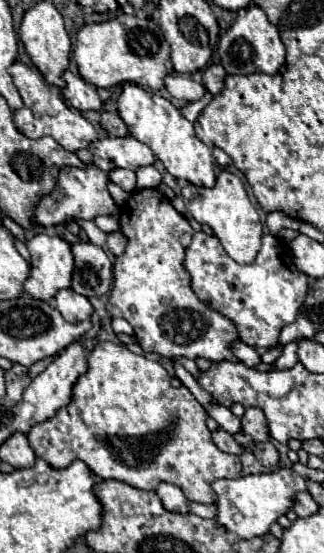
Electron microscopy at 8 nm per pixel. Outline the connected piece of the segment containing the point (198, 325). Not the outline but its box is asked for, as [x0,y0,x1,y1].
[106,189,238,363]

